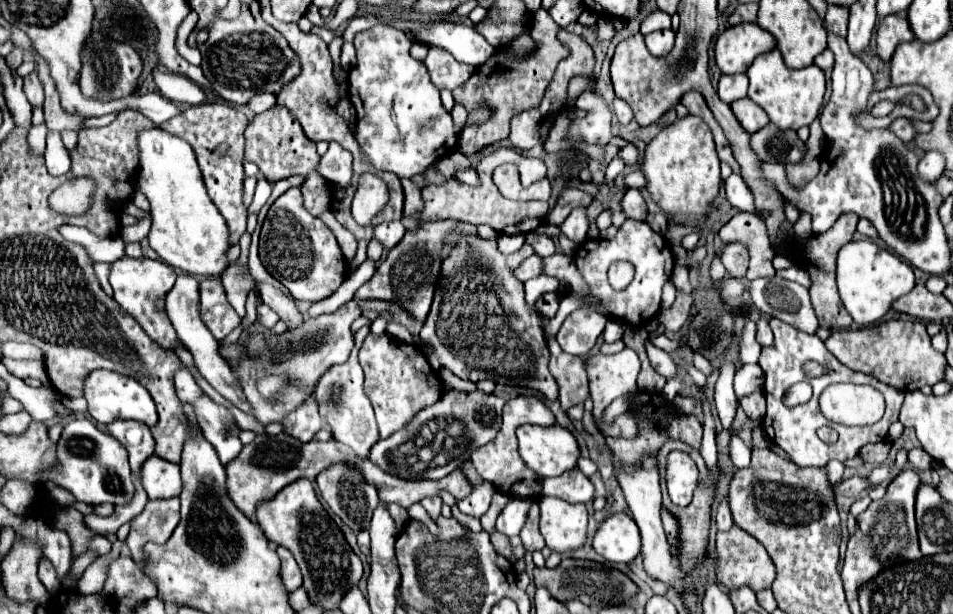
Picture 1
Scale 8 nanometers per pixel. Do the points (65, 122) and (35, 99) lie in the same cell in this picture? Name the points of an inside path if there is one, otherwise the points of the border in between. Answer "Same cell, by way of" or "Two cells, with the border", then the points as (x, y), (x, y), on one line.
Two cells, with the border (36, 71), (38, 73), (38, 78), (40, 79), (45, 94), (45, 102), (43, 108)

